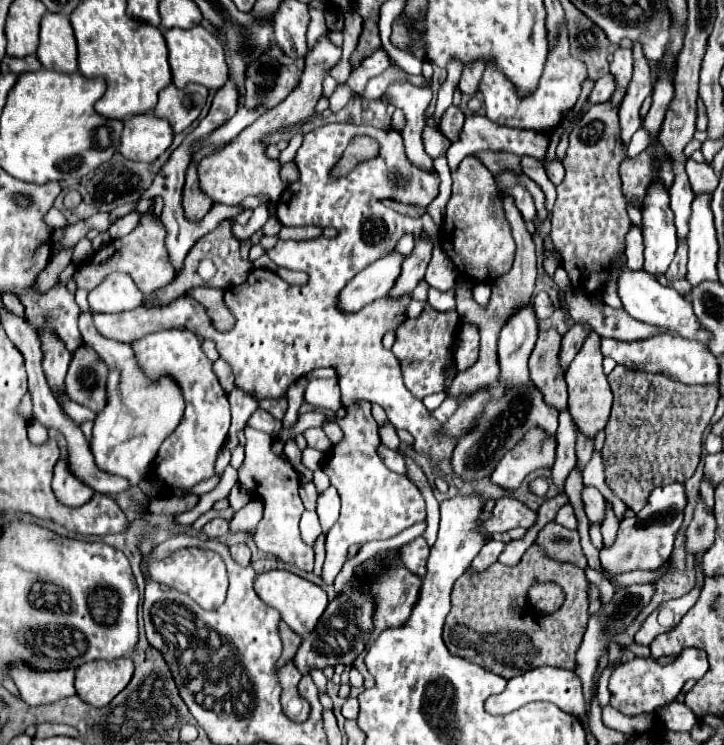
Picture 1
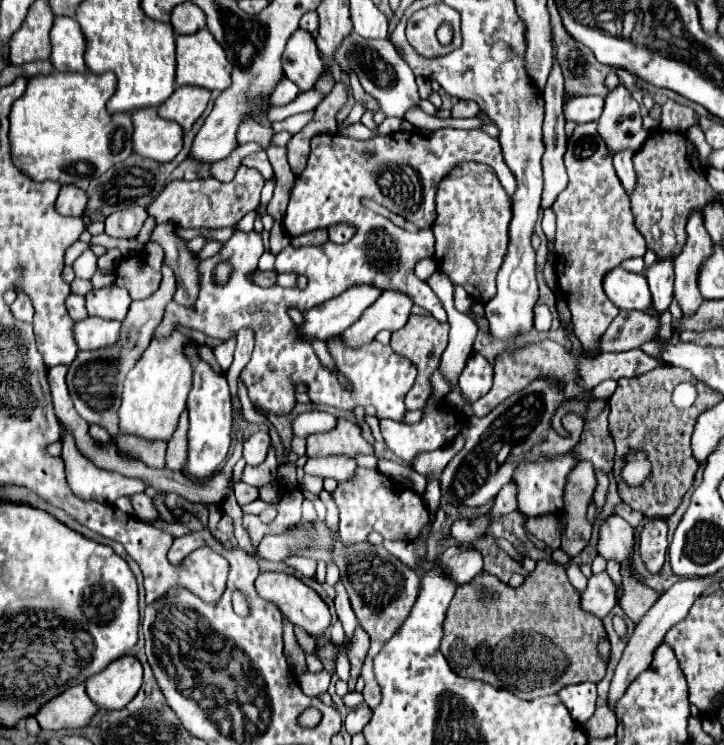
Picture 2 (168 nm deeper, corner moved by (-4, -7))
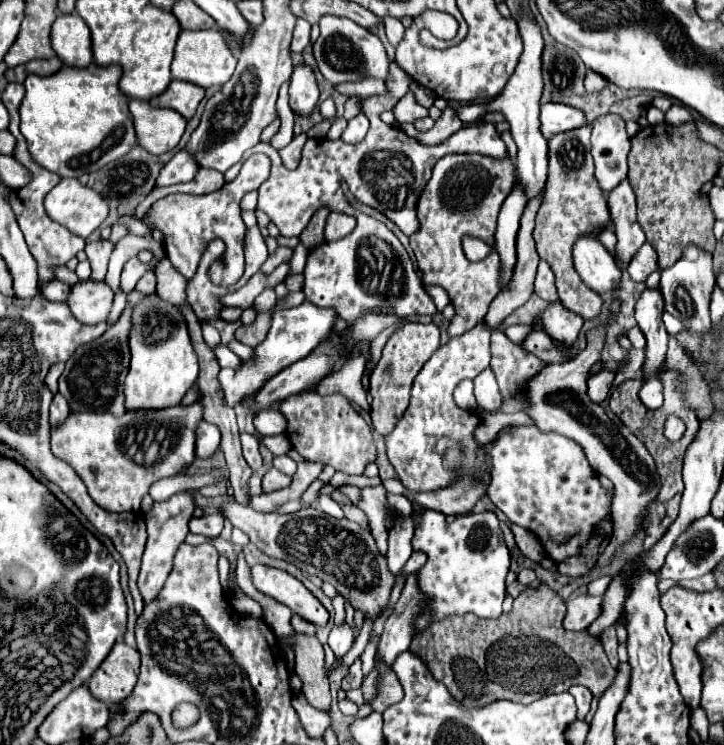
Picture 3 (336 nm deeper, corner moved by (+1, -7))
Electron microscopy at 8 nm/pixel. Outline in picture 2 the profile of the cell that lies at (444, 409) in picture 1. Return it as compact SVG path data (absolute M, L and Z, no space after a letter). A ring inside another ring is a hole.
M472 353L460 375L460 389L468 401L484 397L492 389L494 367L480 353Z

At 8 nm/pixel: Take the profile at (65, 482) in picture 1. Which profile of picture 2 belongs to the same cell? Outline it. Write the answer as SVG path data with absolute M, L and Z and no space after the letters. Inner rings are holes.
M64 427L64 435L62 435L62 459L66 463L66 479L68 485L72 487L74 495L78 495L84 501L98 501L98 503L114 503L118 497L124 495L136 495L136 493L144 493L148 489L148 483L144 483L142 479L132 479L126 475L120 475L116 471L104 471L98 469L92 461L88 461L76 447L76 441L72 439L72 431L68 431Z

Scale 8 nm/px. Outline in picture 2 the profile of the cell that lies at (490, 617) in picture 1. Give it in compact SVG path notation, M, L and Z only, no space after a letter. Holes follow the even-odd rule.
M538 561L536 571L530 573L530 577L520 589L510 589L496 575L490 575L486 571L478 573L472 583L466 583L456 589L442 627L442 655L446 657L448 665L456 675L490 683L496 689L512 691L520 699L544 697L572 683L600 683L606 675L606 661L598 653L598 643L606 637L606 629L598 617L580 609L580 593L570 585L564 567L560 567L558 563ZM486 587L492 593L496 591L496 599L478 599L480 589Z

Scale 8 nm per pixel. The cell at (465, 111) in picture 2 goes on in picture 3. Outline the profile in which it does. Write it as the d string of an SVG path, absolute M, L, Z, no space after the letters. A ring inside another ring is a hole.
M447 107L443 109L441 117L435 121L435 125L429 129L429 131L417 131L411 123L405 123L401 125L401 129L411 135L411 137L417 137L421 143L427 143L427 145L435 145L435 143L441 143L443 139L447 139L449 135L453 135L455 131L459 131L463 127L463 121L457 117L457 111L453 107Z

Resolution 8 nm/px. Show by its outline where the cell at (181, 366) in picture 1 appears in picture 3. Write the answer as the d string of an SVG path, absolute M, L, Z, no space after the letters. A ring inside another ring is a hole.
M201 419L199 425L197 425L195 435L197 435L197 441L195 441L195 455L197 455L197 459L211 457L217 451L219 441L221 441L219 427L213 425L213 423L207 423L205 419Z

